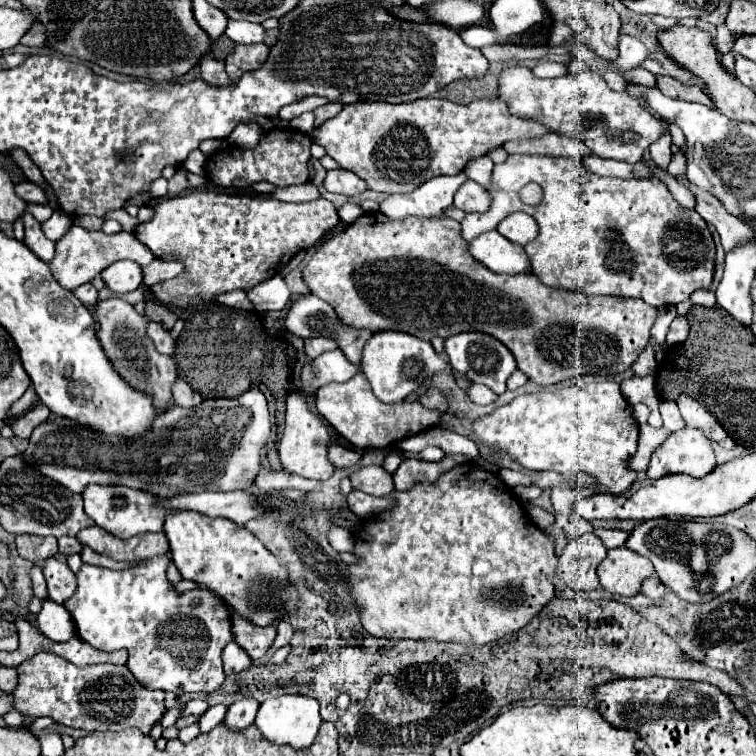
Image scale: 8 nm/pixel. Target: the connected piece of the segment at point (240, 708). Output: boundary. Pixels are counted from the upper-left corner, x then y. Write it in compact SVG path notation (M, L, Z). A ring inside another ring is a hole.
M249 697L239 699L227 709L223 723L229 731L243 731L249 725L253 725L257 709L259 709L259 703L255 699L249 699Z

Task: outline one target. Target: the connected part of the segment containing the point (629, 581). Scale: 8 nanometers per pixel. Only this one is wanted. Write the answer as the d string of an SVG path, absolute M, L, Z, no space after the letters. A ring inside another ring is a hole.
M627 547L609 549L607 559L597 567L597 577L603 589L613 595L633 597L641 591L641 583L651 577L655 569L649 559L635 555Z

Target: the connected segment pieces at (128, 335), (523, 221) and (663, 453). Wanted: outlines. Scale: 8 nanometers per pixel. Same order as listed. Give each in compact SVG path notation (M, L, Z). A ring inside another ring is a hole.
M103 299L97 303L95 309L97 321L99 321L99 331L97 331L97 339L107 355L107 359L111 361L111 365L115 367L115 371L137 391L149 395L153 399L153 407L163 413L171 407L171 385L177 381L177 365L173 361L173 357L167 355L159 355L159 351L155 351L155 345L151 343L151 339L147 337L147 319L145 315L137 313L135 307L123 299Z
M513 213L513 215L507 215L499 223L497 231L503 237L507 237L509 241L513 241L513 243L527 245L535 237L535 233L537 233L537 223L527 213Z
M685 427L673 433L653 455L647 467L649 479L659 479L671 473L687 473L703 477L715 469L713 443L701 431Z

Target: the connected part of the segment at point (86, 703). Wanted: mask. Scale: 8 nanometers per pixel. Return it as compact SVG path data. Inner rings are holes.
M37 653L17 667L17 677L13 707L25 715L25 727L39 717L51 717L59 725L85 731L121 731L135 727L143 735L149 735L167 711L163 705L165 693L137 683L125 665L103 663L75 667L53 653Z

